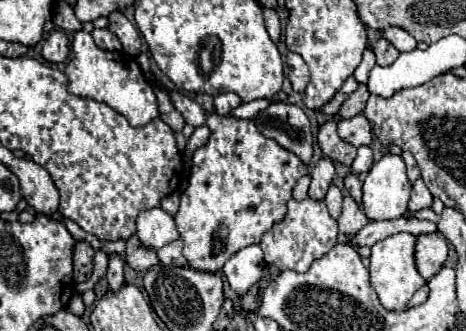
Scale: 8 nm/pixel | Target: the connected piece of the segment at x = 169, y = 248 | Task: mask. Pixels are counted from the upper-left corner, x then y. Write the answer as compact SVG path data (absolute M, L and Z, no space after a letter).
M178 237L178 239L174 239L172 243L168 243L166 247L158 249L156 253L158 253L160 263L172 265L172 267L186 267L188 261L186 261L184 255L182 255L182 247L184 247L184 241Z

